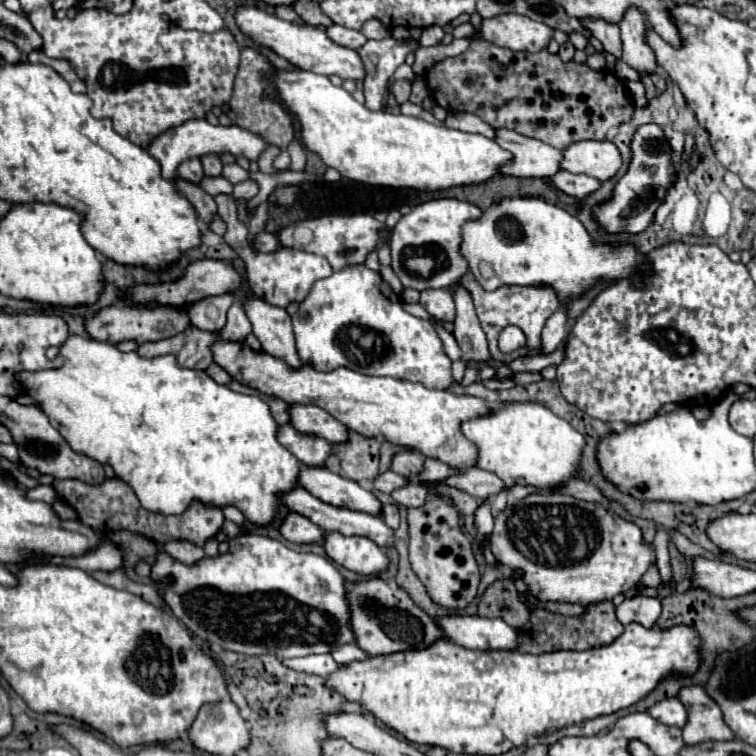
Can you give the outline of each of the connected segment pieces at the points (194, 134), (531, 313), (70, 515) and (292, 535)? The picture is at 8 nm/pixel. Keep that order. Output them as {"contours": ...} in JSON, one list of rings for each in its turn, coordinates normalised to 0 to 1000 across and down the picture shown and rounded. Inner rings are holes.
{"contours":[[[[253,157],[245,160],[234,168],[226,168],[221,173],[216,173],[213,179],[208,179],[197,192],[194,200],[210,213],[213,218],[213,234],[221,237],[224,242],[231,242],[234,237],[234,221],[253,208],[266,208],[271,202],[306,202],[306,205],[321,205],[327,210],[340,210],[343,202],[353,194],[353,189],[345,181],[337,181],[335,176],[327,176],[324,171],[316,171],[313,165],[306,168],[295,168],[295,165],[279,165],[271,157]]],[[[615,361],[604,377],[612,377],[623,393],[626,393],[626,401],[628,401],[628,409],[631,409],[631,419],[634,419],[634,427],[644,443],[644,451],[647,451],[647,464],[649,464],[649,472],[652,475],[660,475],[660,478],[676,478],[681,472],[689,472],[689,470],[697,470],[700,462],[710,462],[713,459],[713,443],[716,443],[716,435],[721,430],[721,425],[739,409],[739,393],[734,388],[731,380],[726,377],[713,377],[713,380],[689,380],[689,377],[665,377],[655,385],[642,385],[631,372],[628,366],[623,366],[623,361]],[[671,430],[684,430],[694,446],[697,446],[697,456],[684,462],[681,467],[663,467],[660,459],[657,459],[657,446],[660,440],[671,433]]],[[[75,663],[67,671],[70,671],[70,676],[73,676],[73,681],[78,687],[102,687],[102,679],[89,665],[83,665],[83,663]]],[[[382,679],[369,702],[385,718],[417,718],[427,713],[427,700],[396,679]]]]}

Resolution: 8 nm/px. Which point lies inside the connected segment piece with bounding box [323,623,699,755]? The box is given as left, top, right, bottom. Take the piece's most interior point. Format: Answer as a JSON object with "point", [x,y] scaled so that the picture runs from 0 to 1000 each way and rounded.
{"point":[644,929]}

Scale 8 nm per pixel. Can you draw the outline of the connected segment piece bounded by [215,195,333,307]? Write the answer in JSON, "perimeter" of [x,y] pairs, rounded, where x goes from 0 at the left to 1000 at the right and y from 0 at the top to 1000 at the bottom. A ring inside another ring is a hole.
{"perimeter":[[[287,258],[284,261],[287,266],[287,274],[290,274],[290,284],[295,287],[295,292],[300,295],[300,308],[298,308],[298,316],[300,321],[308,327],[308,332],[324,345],[324,356],[327,356],[327,372],[332,377],[332,385],[340,390],[340,393],[348,393],[351,398],[356,398],[358,403],[369,403],[369,406],[380,406],[382,401],[393,398],[398,401],[411,377],[419,372],[419,369],[427,369],[427,366],[435,366],[440,361],[435,345],[425,337],[414,337],[414,335],[401,335],[401,332],[393,332],[393,329],[366,329],[361,335],[343,335],[337,332],[335,327],[329,327],[327,316],[324,316],[324,303],[321,295],[316,292],[313,287],[313,274],[311,274],[311,263],[306,258]]]}

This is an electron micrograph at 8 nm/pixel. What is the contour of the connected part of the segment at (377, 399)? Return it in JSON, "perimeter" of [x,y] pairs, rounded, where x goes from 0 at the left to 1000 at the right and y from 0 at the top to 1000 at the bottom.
{"perimeter":[[[290,448],[279,456],[279,464],[282,478],[319,509],[369,525],[377,533],[419,536],[470,573],[480,573],[483,578],[507,575],[522,589],[578,604],[597,618],[607,618],[610,612],[623,618],[628,615],[631,594],[610,575],[607,560],[647,546],[642,530],[634,530],[631,525],[565,515],[554,507],[530,504],[522,499],[491,499],[470,493],[459,485],[419,491],[411,480],[401,480],[398,485],[388,488],[374,475],[366,475],[353,464],[335,464],[321,451]]]}

